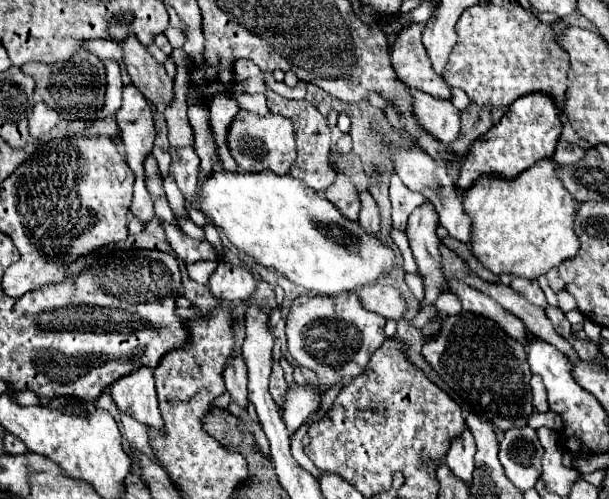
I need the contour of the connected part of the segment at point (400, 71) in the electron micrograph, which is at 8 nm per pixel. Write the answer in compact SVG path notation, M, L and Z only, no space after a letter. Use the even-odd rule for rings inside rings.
M415 23L399 35L391 51L395 75L407 87L425 91L437 99L451 99L451 87L439 73L433 71L429 55L421 43L423 27L423 23Z

